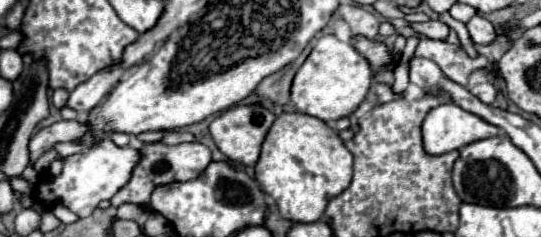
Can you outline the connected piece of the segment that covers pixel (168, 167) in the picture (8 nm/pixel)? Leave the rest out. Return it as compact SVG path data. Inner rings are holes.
M154 142L154 144L146 144L140 152L142 152L142 158L132 172L130 182L110 200L110 204L114 208L118 208L120 204L126 204L126 202L150 208L150 194L154 192L154 188L168 186L168 184L174 184L174 182L194 180L212 162L210 150L200 142L184 142L184 144L178 144L178 146L166 146L166 144Z

